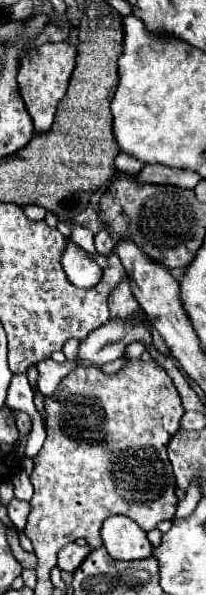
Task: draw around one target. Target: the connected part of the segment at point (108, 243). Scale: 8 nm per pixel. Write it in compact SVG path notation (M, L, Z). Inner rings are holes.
M101 230L101 232L95 236L95 250L97 250L97 254L109 256L109 254L113 252L113 248L115 248L115 242L113 242L111 234L109 234L107 230Z

